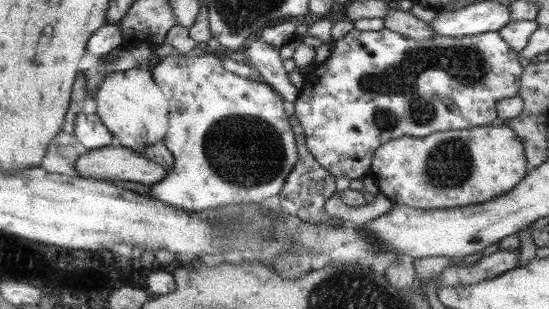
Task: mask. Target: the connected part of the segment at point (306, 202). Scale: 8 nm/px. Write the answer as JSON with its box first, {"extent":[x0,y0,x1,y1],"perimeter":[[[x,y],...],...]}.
{"extent":[278,114,335,222],"perimeter":[[[294,114],[290,115],[290,126],[292,126],[292,132],[294,132],[294,138],[296,138],[299,159],[297,159],[297,163],[290,174],[284,179],[283,186],[280,187],[278,204],[280,204],[280,210],[288,216],[296,216],[296,218],[303,221],[318,222],[325,216],[323,211],[324,202],[335,192],[335,177],[326,172],[307,151],[303,128]]]}

